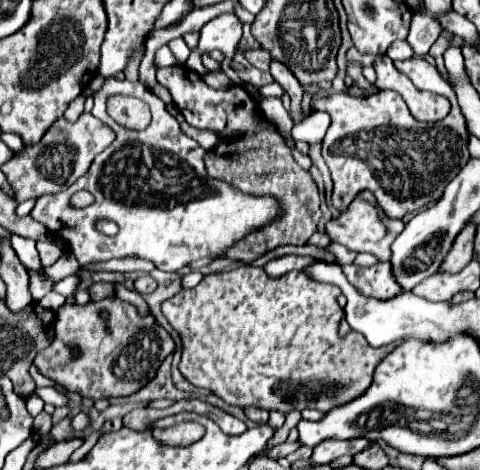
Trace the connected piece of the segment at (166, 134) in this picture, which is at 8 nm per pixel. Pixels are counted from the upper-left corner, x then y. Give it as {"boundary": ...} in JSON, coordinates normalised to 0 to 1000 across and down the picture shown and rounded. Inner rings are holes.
{"boundary":[[[219,166],[210,191],[194,200],[198,226],[190,243],[235,272],[244,294],[210,328],[198,332],[190,357],[169,374],[148,409],[123,409],[85,417],[65,447],[65,460],[94,477],[110,494],[110,472],[123,472],[123,489],[110,502],[144,511],[144,532],[156,540],[169,566],[223,557],[231,549],[290,545],[323,557],[331,574],[373,579],[402,553],[440,549],[452,553],[477,532],[477,523],[502,515],[502,506],[560,481],[560,472],[585,464],[590,447],[573,421],[502,413],[477,387],[435,379],[427,370],[427,315],[410,298],[394,294],[373,260],[344,234],[344,217],[327,209],[294,174],[269,174],[252,166]],[[256,200],[277,204],[310,221],[319,255],[302,277],[269,277],[227,251],[219,226],[227,204]],[[165,404],[181,404],[198,417],[198,430],[181,443],[148,438],[148,417]],[[206,464],[244,472],[248,494],[240,502],[206,498],[194,477]]]}

